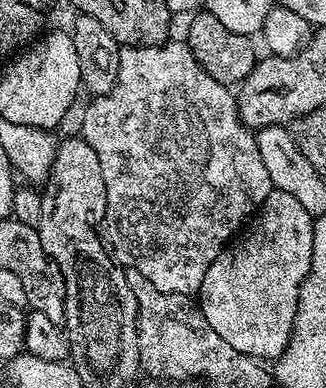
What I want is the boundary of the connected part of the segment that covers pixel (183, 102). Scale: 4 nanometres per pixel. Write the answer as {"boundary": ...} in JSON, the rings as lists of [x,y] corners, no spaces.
{"boundary":[[[175,40],[149,47],[120,48],[117,83],[113,91],[88,103],[81,136],[93,147],[97,163],[101,163],[101,175],[105,175],[107,210],[103,225],[112,258],[124,270],[141,271],[157,291],[195,295],[203,285],[205,271],[209,271],[223,249],[215,241],[211,223],[183,219],[177,215],[177,205],[171,197],[260,197],[265,200],[273,186],[257,152],[255,133],[239,117],[236,94],[204,71],[201,63],[193,59],[186,40]]]}

